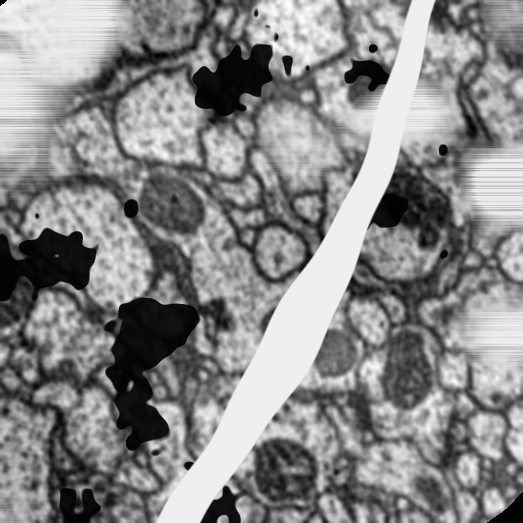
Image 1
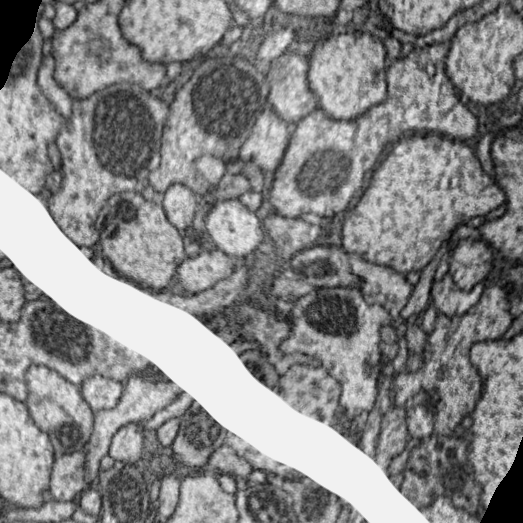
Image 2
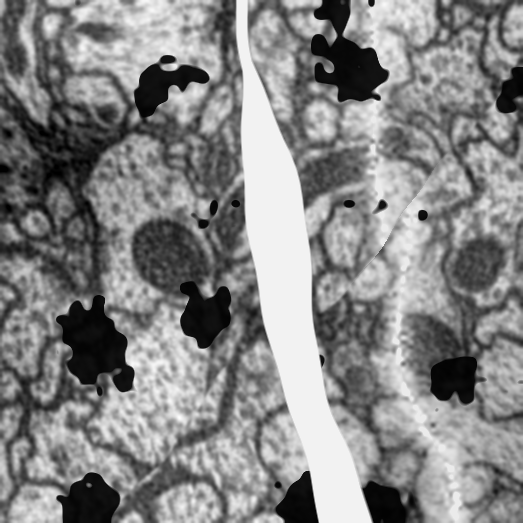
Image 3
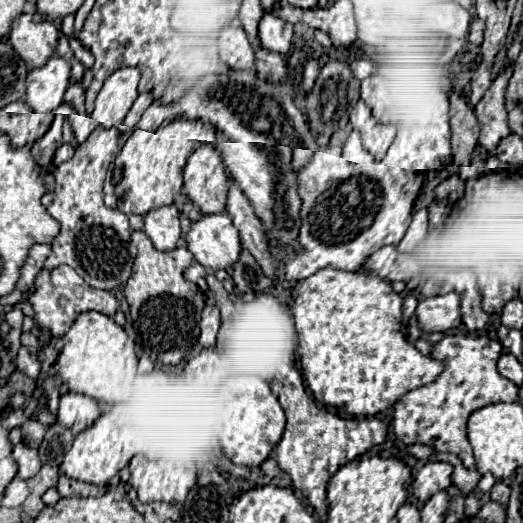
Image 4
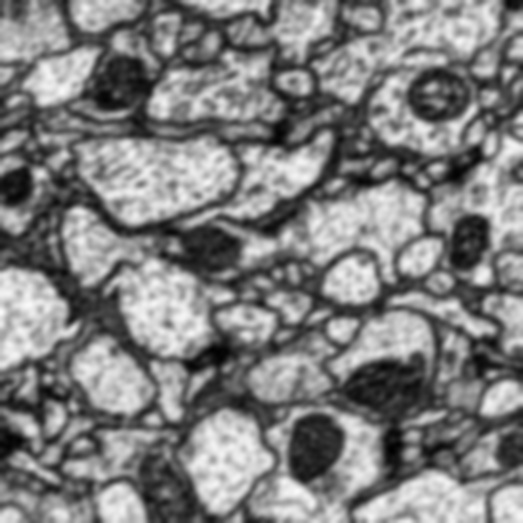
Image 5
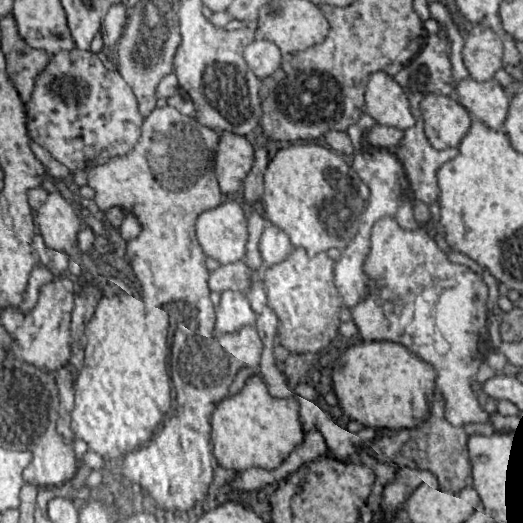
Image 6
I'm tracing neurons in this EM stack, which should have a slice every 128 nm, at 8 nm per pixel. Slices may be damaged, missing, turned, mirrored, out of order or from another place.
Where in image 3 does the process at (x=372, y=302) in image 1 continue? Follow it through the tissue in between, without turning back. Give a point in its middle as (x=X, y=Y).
(x=343, y=236)

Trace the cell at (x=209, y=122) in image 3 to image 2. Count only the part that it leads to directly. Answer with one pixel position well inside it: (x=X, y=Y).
(x=167, y=499)

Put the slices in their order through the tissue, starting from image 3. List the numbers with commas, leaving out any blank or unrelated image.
3, 4, 2, 6, 1, 5

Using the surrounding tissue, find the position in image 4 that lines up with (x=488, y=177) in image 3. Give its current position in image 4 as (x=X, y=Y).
(x=95, y=177)

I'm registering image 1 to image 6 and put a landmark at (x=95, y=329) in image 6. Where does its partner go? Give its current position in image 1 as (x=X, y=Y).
(x=104, y=294)

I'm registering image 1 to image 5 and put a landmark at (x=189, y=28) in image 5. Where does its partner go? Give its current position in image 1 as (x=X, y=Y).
(x=7, y=379)

